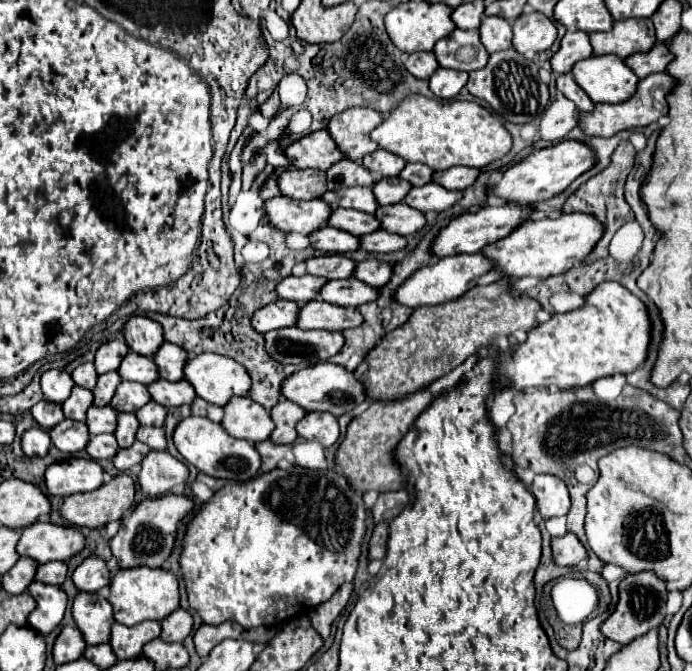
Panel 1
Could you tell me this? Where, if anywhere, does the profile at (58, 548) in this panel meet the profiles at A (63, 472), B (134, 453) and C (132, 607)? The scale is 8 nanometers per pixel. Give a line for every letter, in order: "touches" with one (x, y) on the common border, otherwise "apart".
A: apart
B: apart
C: apart

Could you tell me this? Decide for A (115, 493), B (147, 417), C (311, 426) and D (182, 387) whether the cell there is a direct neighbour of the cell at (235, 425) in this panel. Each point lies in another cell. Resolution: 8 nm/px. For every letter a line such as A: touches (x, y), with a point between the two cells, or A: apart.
A: apart
B: apart
C: apart
D: apart

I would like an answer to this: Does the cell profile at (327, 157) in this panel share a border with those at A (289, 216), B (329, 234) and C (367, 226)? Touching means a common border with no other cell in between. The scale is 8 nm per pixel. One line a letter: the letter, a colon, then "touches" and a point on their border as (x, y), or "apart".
A: apart
B: apart
C: apart

